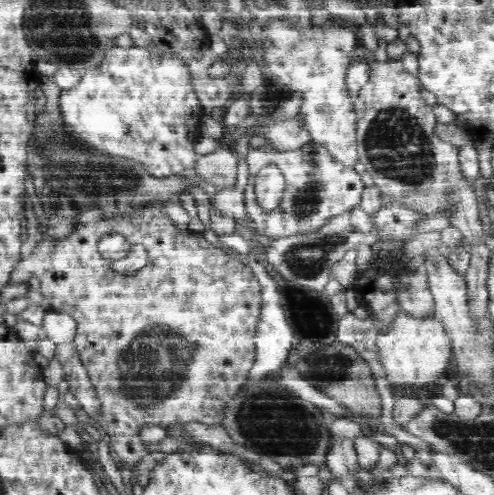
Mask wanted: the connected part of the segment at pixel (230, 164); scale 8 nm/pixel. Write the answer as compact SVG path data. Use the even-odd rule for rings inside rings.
M229 144L195 160L197 176L220 189L234 187L237 181L239 156Z

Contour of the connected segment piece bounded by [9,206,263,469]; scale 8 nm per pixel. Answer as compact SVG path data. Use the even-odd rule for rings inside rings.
M158 206L150 208L150 210L142 210L138 214L126 214L125 212L112 215L110 221L105 219L100 221L91 221L82 223L77 226L73 233L70 233L65 240L58 244L40 244L40 248L34 251L29 257L21 259L12 274L10 274L10 283L29 283L32 278L40 280L41 293L50 300L51 309L58 312L64 312L70 315L76 321L76 334L73 338L72 346L79 352L82 364L87 368L91 386L95 392L95 398L99 402L99 410L95 421L98 422L106 434L105 438L110 441L109 446L114 456L120 461L125 462L131 469L134 468L142 460L142 457L152 451L152 447L142 441L142 428L148 425L176 425L187 422L199 422L206 426L218 425L224 420L224 406L234 398L235 394L241 389L242 384L246 384L246 376L248 370L252 368L256 358L255 334L257 333L257 325L261 320L263 299L261 298L261 283L252 274L246 272L246 261L238 261L231 258L224 252L221 245L218 248L210 246L204 238L198 240L194 234L192 238L184 238L182 232L174 226L174 222L166 216L166 212ZM106 234L120 234L132 244L132 246L142 246L147 250L146 266L140 268L132 275L118 275L110 271L108 260L101 256L92 258L90 250L92 246L96 249L98 241Z

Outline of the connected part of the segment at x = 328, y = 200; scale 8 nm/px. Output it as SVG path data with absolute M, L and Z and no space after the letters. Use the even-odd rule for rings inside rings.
M310 141L300 146L298 150L284 151L266 145L257 149L251 148L246 158L250 176L245 188L244 204L248 206L248 214L252 216L254 226L258 230L264 230L268 236L276 238L309 236L310 233L322 228L330 219L360 204L365 188L361 176L353 167L338 162L322 144ZM268 164L283 170L287 180L283 198L278 208L272 211L266 211L258 204L255 193L256 176L260 170L269 166Z

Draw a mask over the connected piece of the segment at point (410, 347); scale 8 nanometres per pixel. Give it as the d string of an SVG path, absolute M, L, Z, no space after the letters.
M401 310L389 333L378 335L375 352L386 368L387 381L392 386L420 390L426 384L442 381L448 360L452 358L452 339L446 334L442 320L435 316L415 318Z

